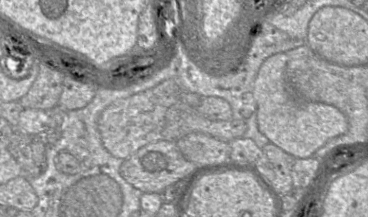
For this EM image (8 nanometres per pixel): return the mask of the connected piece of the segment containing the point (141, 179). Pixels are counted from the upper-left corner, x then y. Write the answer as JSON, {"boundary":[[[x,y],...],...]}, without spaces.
{"boundary":[[[159,140],[141,147],[120,167],[122,177],[143,193],[161,193],[168,186],[188,177],[196,164],[187,160],[177,146],[177,141]]]}

